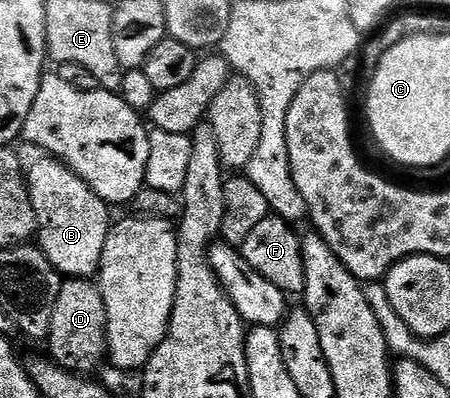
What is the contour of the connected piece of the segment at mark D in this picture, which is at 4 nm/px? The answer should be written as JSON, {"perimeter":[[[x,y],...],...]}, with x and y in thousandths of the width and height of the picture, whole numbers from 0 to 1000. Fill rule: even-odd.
{"perimeter":[[[144,701],[129,729],[129,759],[120,759],[120,799],[111,799],[111,839],[102,857],[104,892],[149,935],[213,940],[222,912],[240,889],[240,812],[236,759],[211,701]]]}

